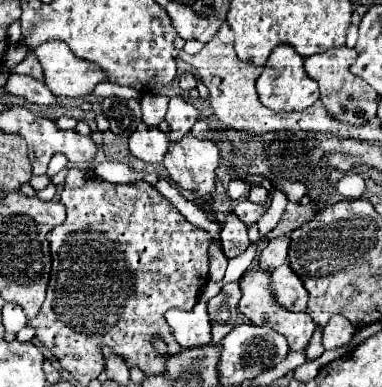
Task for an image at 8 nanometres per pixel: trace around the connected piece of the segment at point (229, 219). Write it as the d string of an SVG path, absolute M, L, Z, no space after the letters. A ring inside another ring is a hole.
M233 211L225 213L225 223L221 229L221 247L223 253L231 259L241 255L249 247L249 237L247 237L247 227Z

